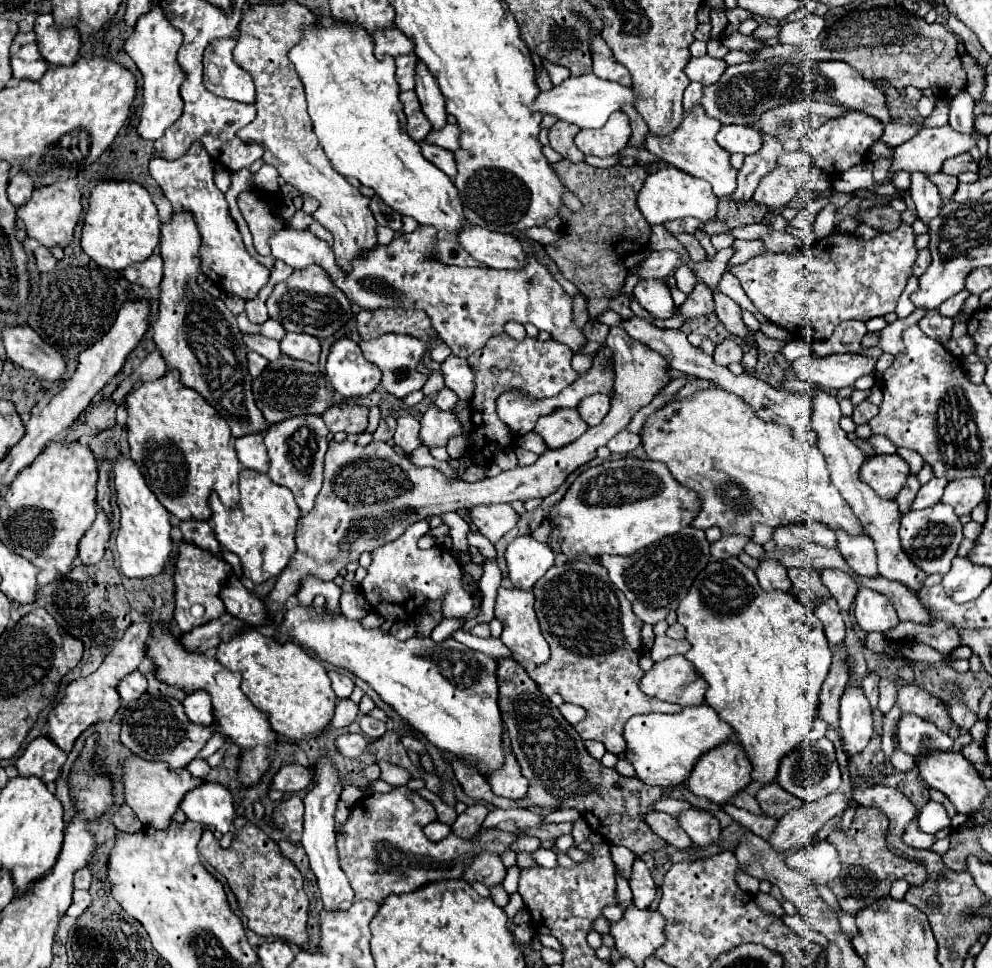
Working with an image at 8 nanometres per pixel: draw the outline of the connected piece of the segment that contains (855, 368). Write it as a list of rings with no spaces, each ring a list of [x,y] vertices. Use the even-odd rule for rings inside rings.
[[[808,354],[790,362],[802,380],[822,388],[852,386],[856,378],[874,372],[874,364],[876,360],[866,354],[832,354],[824,358]]]

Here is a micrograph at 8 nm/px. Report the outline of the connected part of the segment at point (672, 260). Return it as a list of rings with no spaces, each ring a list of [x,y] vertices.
[[[672,250],[664,252],[650,252],[644,262],[634,270],[636,276],[640,278],[668,278],[674,266],[680,266],[680,256]]]

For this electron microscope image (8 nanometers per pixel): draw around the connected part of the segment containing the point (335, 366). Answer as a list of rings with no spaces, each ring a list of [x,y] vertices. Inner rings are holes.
[[[340,338],[330,348],[326,376],[332,388],[350,400],[374,392],[380,384],[382,372],[362,356],[360,346],[352,338]]]

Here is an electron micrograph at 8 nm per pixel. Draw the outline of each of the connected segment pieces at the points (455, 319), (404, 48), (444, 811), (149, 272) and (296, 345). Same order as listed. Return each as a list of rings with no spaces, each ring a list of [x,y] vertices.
[[[282,226],[270,236],[270,250],[276,260],[292,268],[306,268],[308,264],[322,264],[328,274],[332,274],[334,284],[360,308],[378,306],[410,306],[414,310],[424,310],[432,320],[434,330],[450,346],[454,356],[468,358],[472,352],[480,350],[494,334],[504,332],[508,320],[520,324],[532,322],[538,330],[544,330],[552,340],[566,344],[574,354],[586,346],[586,336],[580,328],[572,324],[572,298],[564,288],[552,278],[552,274],[536,262],[528,238],[520,238],[524,250],[528,250],[530,260],[524,270],[492,270],[492,268],[458,268],[446,266],[432,258],[432,248],[436,242],[436,230],[420,226],[412,234],[396,236],[388,246],[376,246],[370,254],[354,260],[354,270],[344,274],[334,260],[332,248],[316,238],[310,230],[294,230]]]
[[[384,28],[384,30],[376,30],[372,34],[374,38],[374,56],[376,58],[382,58],[384,54],[390,54],[390,56],[398,56],[398,54],[410,54],[414,52],[414,42],[398,28]]]
[[[426,788],[419,789],[416,792],[418,792],[420,796],[425,798],[434,806],[438,821],[449,826],[451,826],[455,822],[458,814],[456,813],[453,806],[444,804],[438,795],[430,792]]]
[[[150,256],[144,262],[130,264],[122,270],[122,276],[138,286],[144,286],[148,290],[156,290],[158,284],[162,282],[162,258],[160,256]]]
[[[288,332],[284,340],[280,342],[280,348],[284,354],[290,354],[294,360],[304,360],[316,364],[320,358],[320,340],[310,334],[296,334]]]

